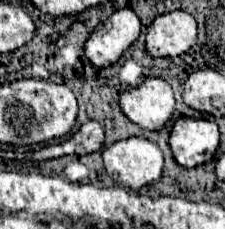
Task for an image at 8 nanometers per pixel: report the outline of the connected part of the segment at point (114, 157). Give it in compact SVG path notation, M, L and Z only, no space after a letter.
M127 138L101 150L103 166L115 184L141 190L161 178L163 154L147 138Z

